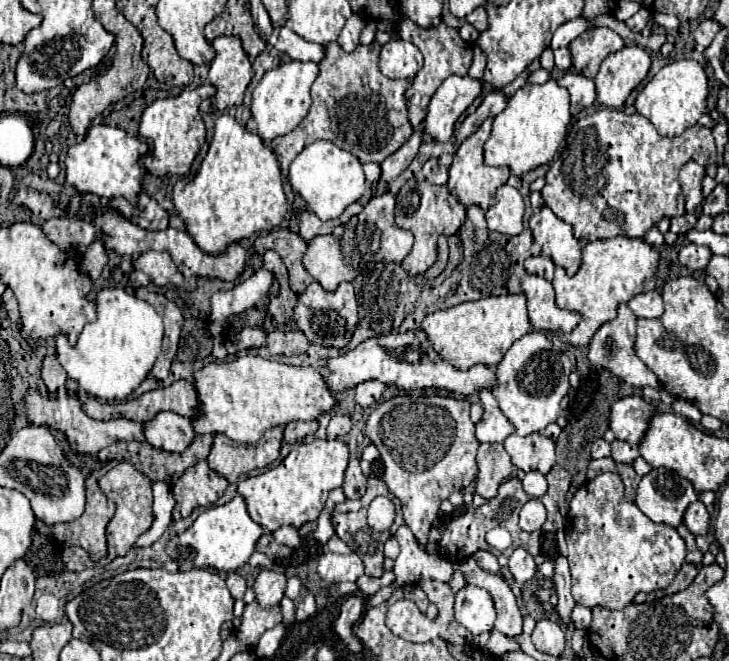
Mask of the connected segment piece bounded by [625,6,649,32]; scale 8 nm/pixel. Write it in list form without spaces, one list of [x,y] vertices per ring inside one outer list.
[[[641,6],[641,10],[639,10],[635,16],[631,16],[629,20],[625,20],[625,24],[627,24],[633,32],[641,32],[641,30],[645,28],[647,20],[649,20],[649,10],[645,10],[645,6]]]

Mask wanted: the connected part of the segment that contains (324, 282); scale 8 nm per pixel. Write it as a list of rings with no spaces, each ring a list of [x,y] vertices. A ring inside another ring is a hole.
[[[385,192],[383,196],[373,196],[367,204],[369,212],[351,218],[347,224],[337,226],[331,234],[317,236],[309,242],[303,256],[303,266],[307,272],[327,290],[333,292],[343,280],[355,280],[359,274],[359,264],[365,262],[395,262],[399,264],[413,246],[413,234],[395,226],[395,196]]]

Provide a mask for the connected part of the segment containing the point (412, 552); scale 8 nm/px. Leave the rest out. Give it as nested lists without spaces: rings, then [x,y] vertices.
[[[401,526],[395,532],[395,538],[401,546],[401,554],[397,556],[395,568],[393,568],[395,584],[405,586],[405,584],[419,582],[421,578],[433,578],[439,582],[449,582],[449,578],[453,574],[449,560],[423,552],[417,546],[417,540],[415,540],[413,532],[409,530],[409,526]]]

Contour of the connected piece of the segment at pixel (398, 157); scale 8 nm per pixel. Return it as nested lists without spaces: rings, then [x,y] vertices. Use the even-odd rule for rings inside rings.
[[[415,132],[395,154],[391,154],[385,162],[381,162],[381,180],[385,184],[393,182],[411,164],[411,160],[417,156],[417,150],[421,146],[421,138],[423,132]]]

